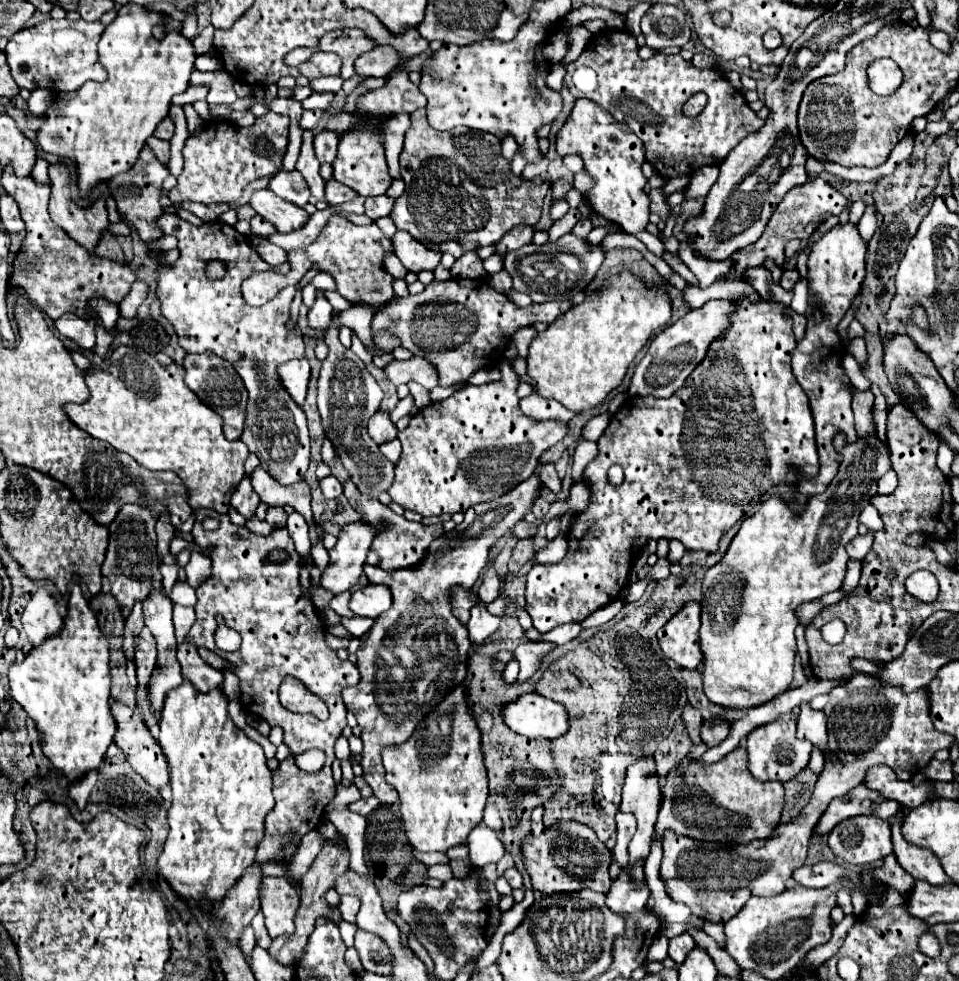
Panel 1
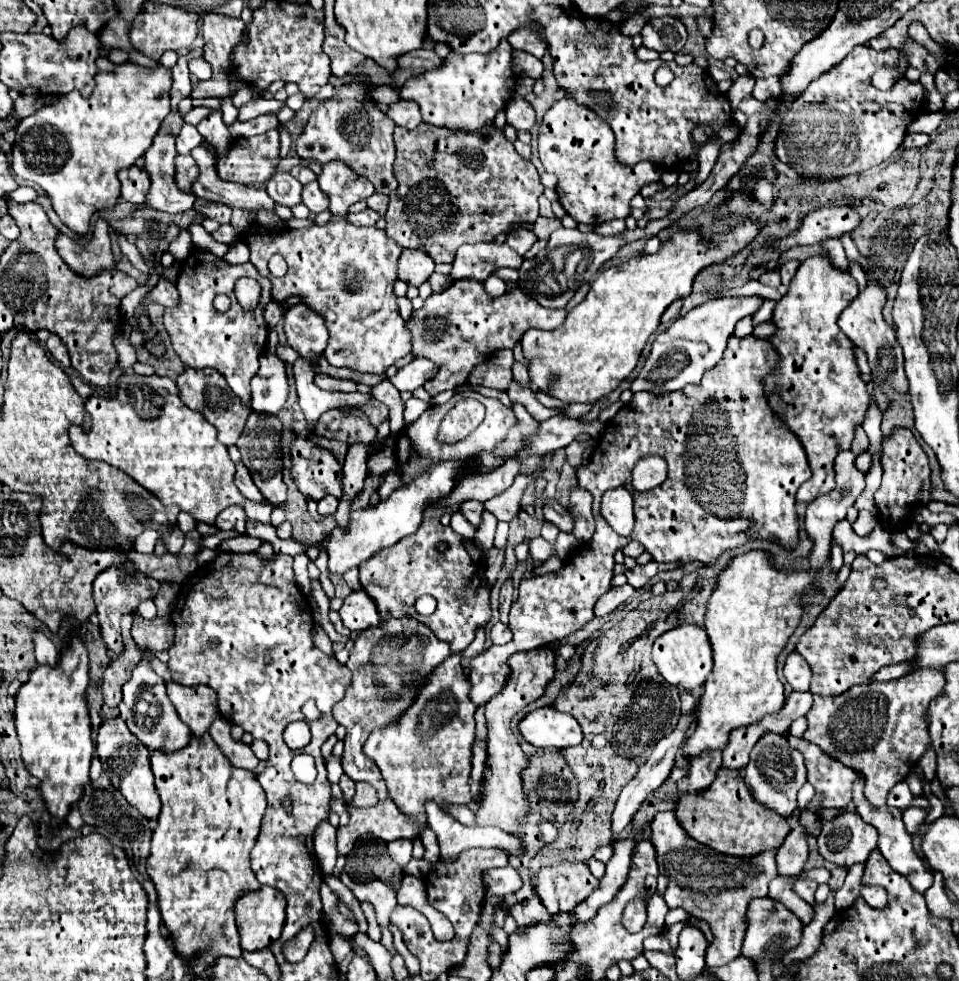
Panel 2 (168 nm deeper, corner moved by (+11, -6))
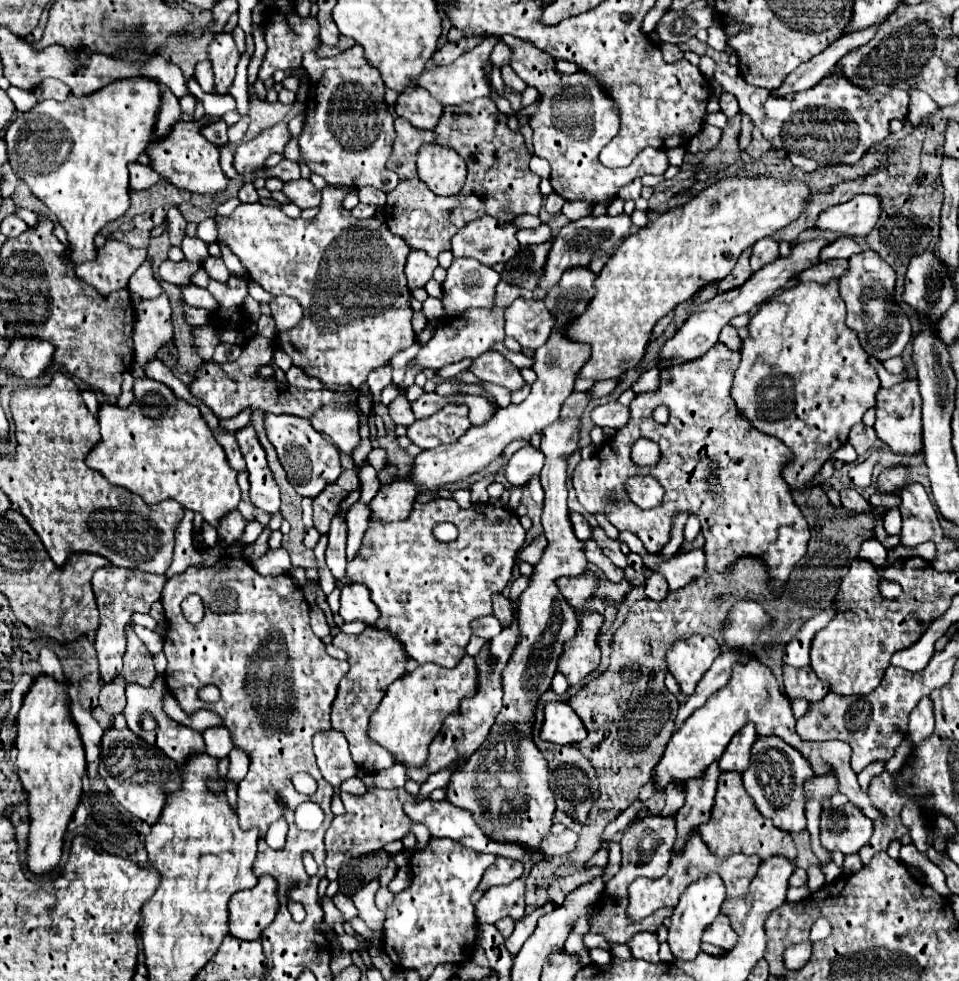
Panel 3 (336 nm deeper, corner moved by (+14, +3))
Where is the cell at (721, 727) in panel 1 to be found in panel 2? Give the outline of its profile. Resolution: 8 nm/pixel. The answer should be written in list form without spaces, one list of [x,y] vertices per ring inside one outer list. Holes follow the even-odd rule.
[[[711,749],[709,753],[693,757],[689,765],[689,793],[699,793],[701,789],[707,789],[713,783],[719,767],[721,767],[719,749]]]

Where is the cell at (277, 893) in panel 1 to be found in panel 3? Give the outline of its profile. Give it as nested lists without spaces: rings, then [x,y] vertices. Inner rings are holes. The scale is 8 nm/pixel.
[[[260,876],[258,884],[250,890],[236,892],[228,902],[230,934],[240,940],[256,940],[262,930],[272,924],[278,912],[276,880]]]

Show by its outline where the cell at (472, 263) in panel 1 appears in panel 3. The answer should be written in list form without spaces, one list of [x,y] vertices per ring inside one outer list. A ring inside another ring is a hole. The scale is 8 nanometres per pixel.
[[[482,216],[456,232],[452,238],[452,254],[454,258],[476,258],[486,266],[506,262],[518,252],[518,230],[514,224],[502,224],[492,216]]]

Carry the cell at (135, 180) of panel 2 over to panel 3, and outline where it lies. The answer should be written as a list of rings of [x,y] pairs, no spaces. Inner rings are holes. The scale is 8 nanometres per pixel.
[[[132,162],[128,164],[128,170],[130,170],[130,190],[146,190],[160,180],[160,176],[148,164]]]

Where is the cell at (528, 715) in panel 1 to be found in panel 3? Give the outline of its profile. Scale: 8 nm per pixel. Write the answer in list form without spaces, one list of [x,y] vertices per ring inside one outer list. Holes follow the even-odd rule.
[[[552,702],[546,706],[546,718],[542,726],[542,740],[552,744],[576,744],[586,738],[586,728],[576,712],[566,702]]]

